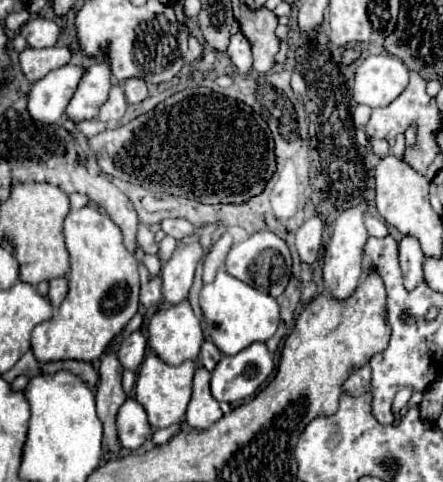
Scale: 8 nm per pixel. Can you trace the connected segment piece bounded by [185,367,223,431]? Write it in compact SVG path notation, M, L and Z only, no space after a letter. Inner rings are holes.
M199 367L195 371L193 395L187 407L187 415L185 415L185 421L195 431L205 431L223 417L219 401L215 401L209 391L209 379L211 379L211 373L207 369Z

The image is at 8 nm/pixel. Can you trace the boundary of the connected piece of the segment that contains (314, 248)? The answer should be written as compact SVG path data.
M311 217L297 231L295 247L297 247L299 255L301 255L301 261L307 263L307 265L311 265L317 259L317 251L321 249L321 229L323 229L321 219L319 217Z

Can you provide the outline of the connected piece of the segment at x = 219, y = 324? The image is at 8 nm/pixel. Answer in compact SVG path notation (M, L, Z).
M219 271L215 281L205 285L201 295L201 309L205 317L207 333L211 335L213 343L221 349L223 355L235 355L241 349L249 347L257 341L267 341L273 337L273 333L279 327L279 305L277 301L263 291L257 291L255 287L235 279L227 271Z

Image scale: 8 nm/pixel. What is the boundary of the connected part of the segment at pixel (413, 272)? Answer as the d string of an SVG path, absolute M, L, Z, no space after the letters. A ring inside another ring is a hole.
M403 237L399 243L399 263L403 271L403 285L413 291L423 281L423 253L413 237Z

